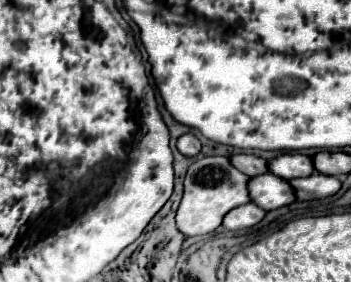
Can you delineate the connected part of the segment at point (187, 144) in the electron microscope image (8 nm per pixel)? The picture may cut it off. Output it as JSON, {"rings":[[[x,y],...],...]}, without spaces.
{"rings":[[[188,132],[188,134],[182,134],[178,138],[178,150],[184,154],[184,156],[196,156],[200,152],[200,140]]]}

